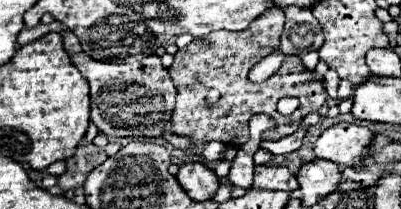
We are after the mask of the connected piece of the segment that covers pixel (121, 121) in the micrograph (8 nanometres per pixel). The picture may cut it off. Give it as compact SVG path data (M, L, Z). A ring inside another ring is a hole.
M73 54L71 62L91 86L91 122L101 134L113 138L155 138L163 134L177 90L159 56L151 54L133 62L95 62L87 54Z

